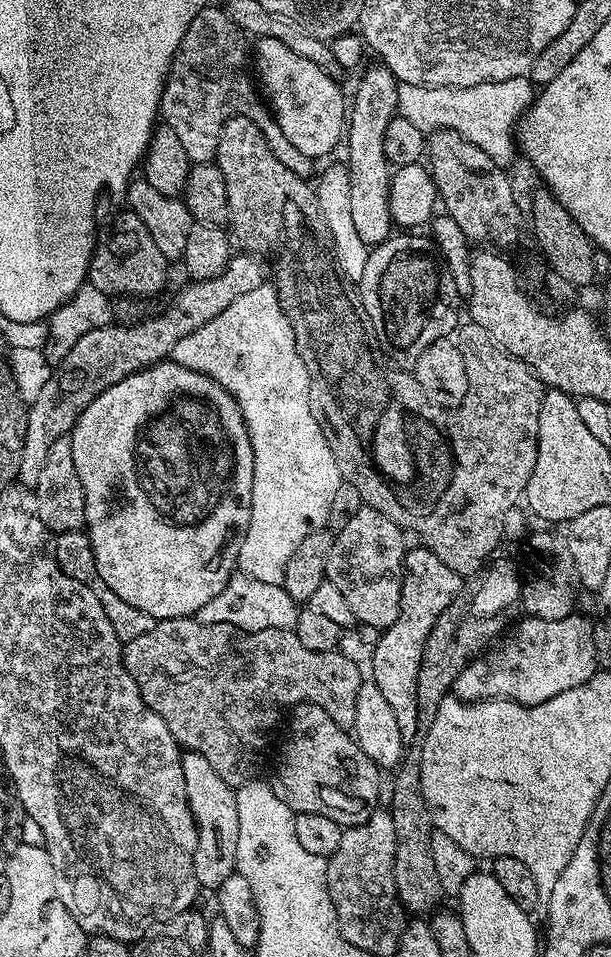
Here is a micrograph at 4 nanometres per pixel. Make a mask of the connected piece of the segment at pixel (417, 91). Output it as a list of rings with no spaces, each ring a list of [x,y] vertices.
[[[528,76],[506,78],[502,82],[478,82],[476,86],[418,86],[398,83],[398,94],[412,103],[410,115],[414,126],[425,134],[449,128],[472,143],[473,148],[486,150],[495,164],[508,166],[518,156],[515,131],[520,117],[534,99],[534,85]]]

